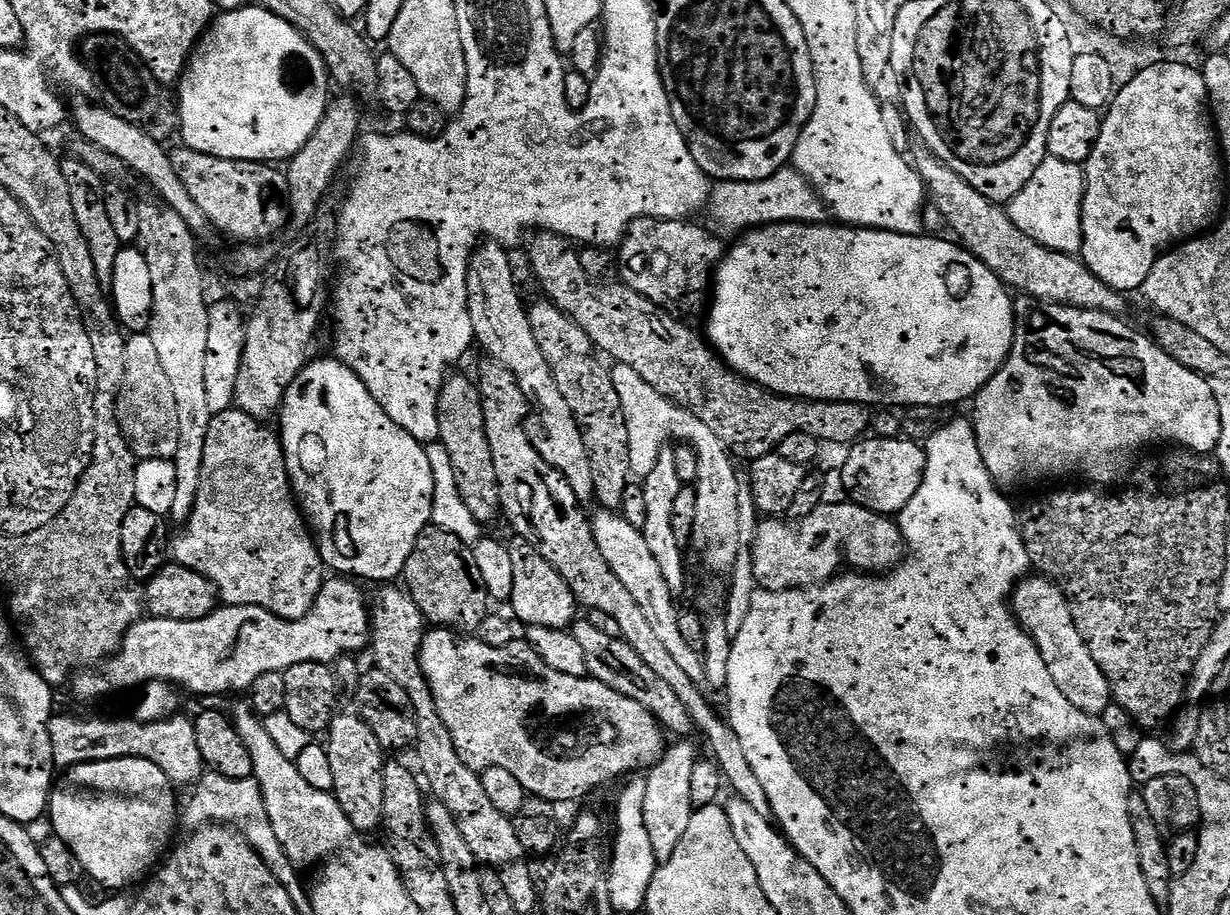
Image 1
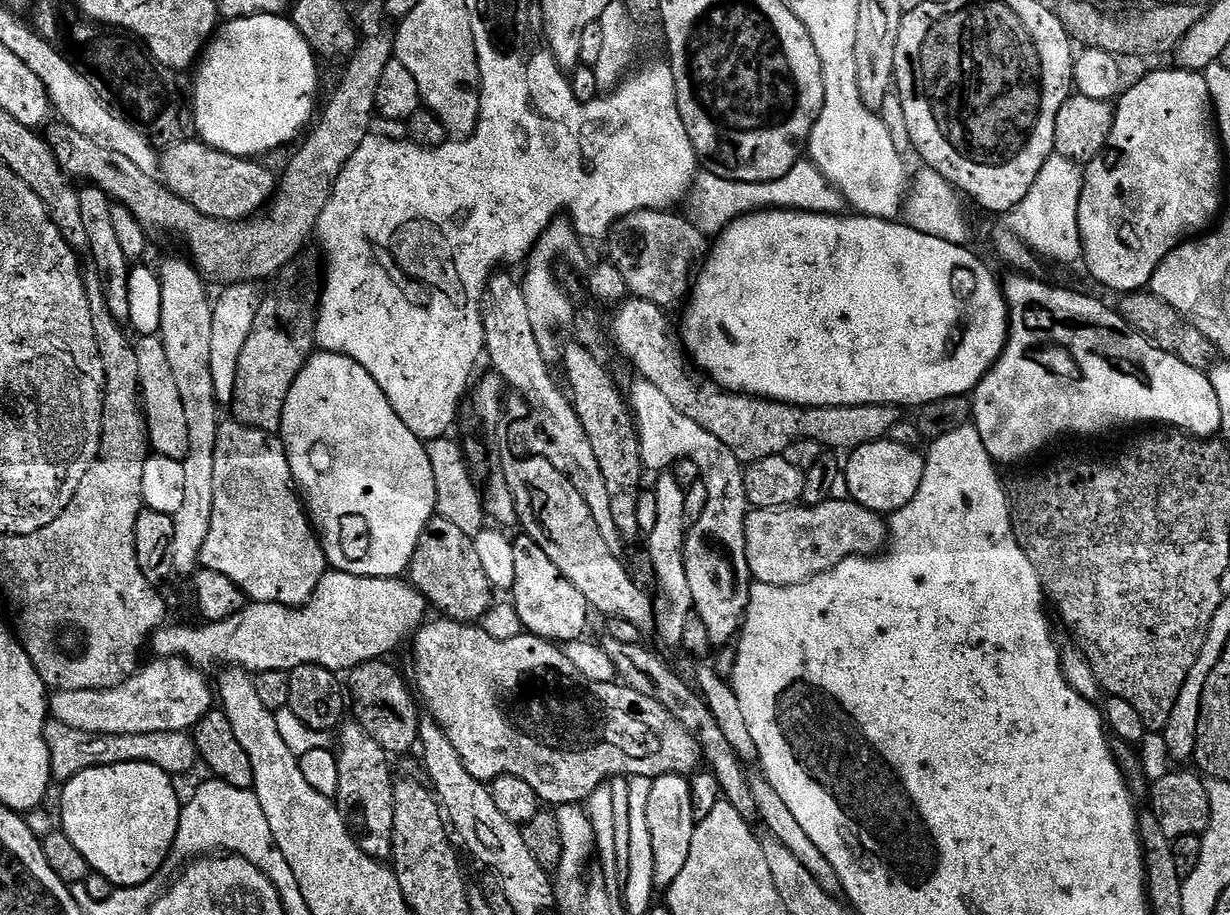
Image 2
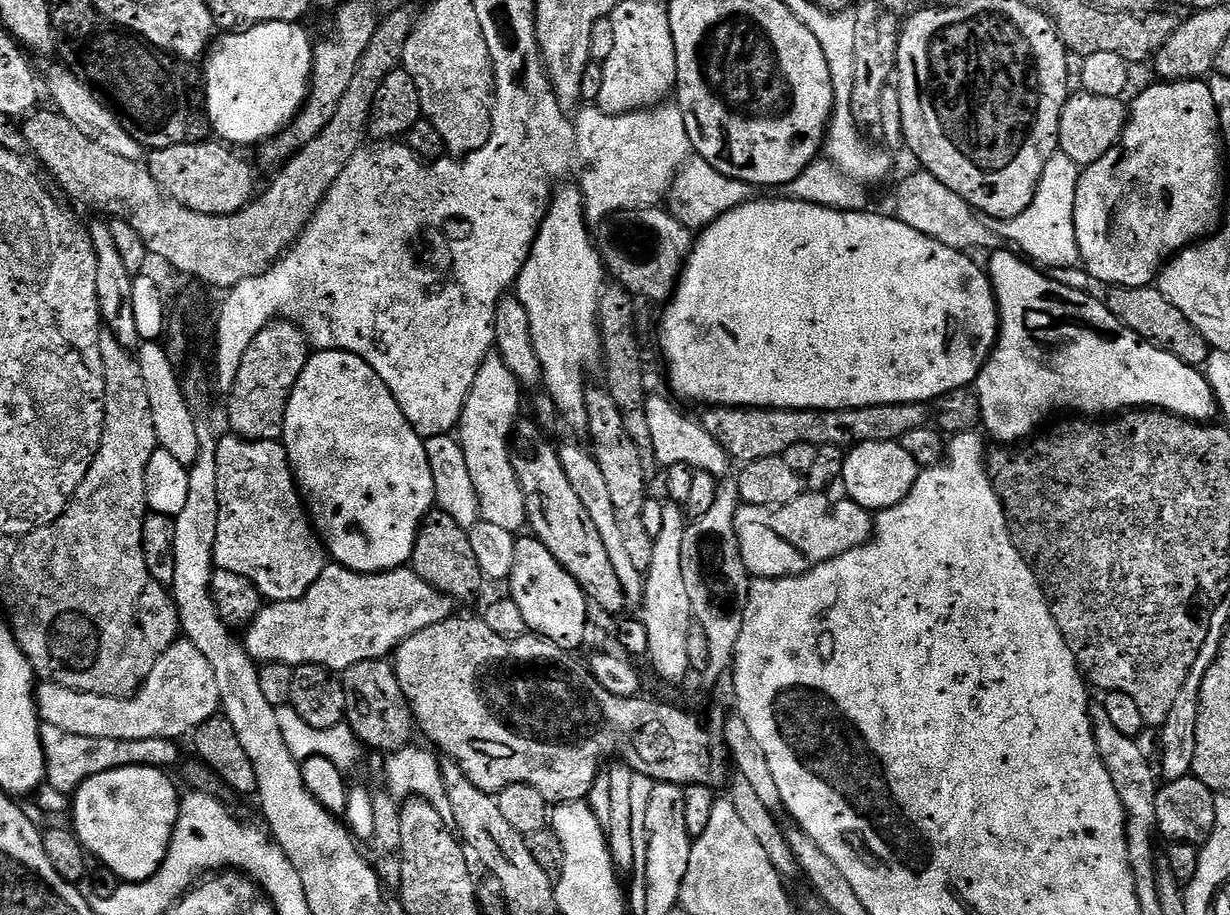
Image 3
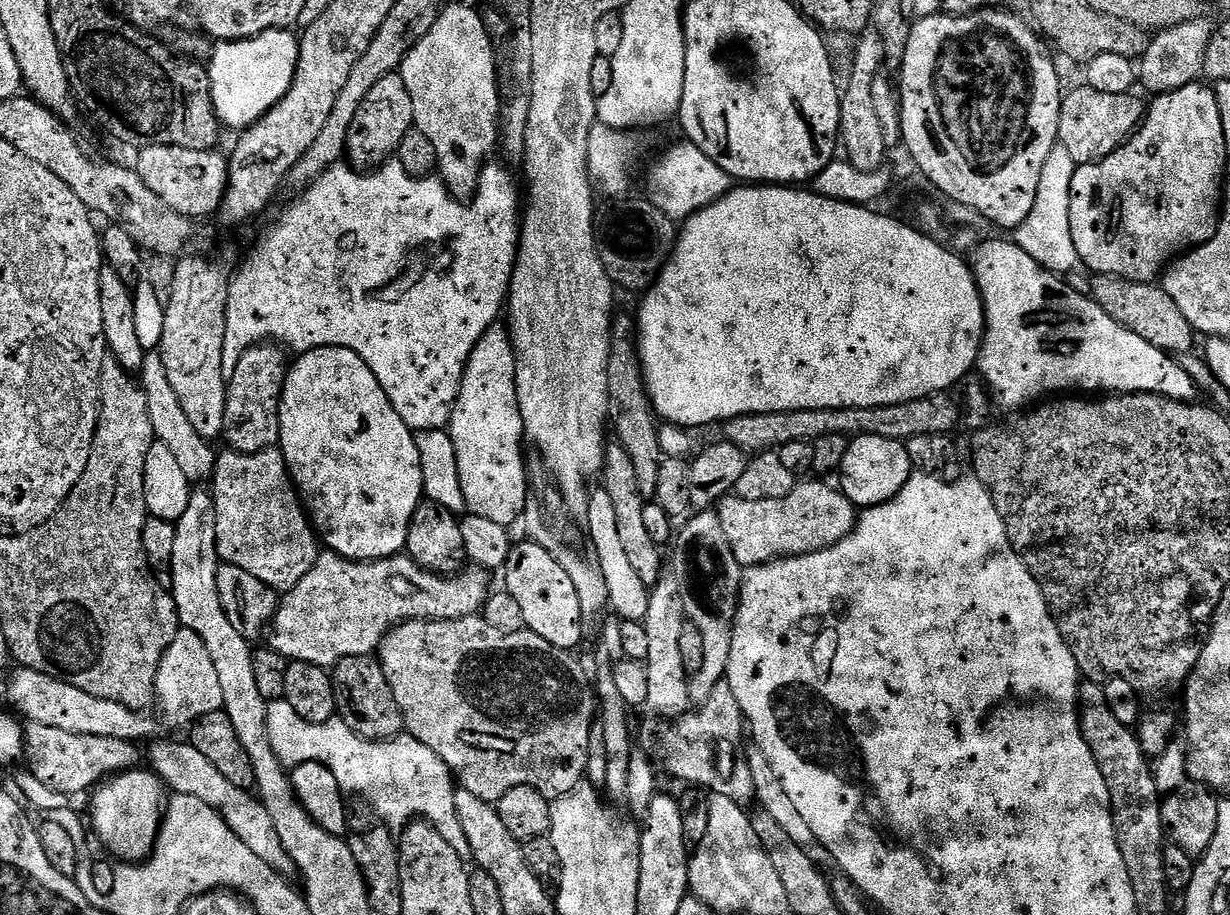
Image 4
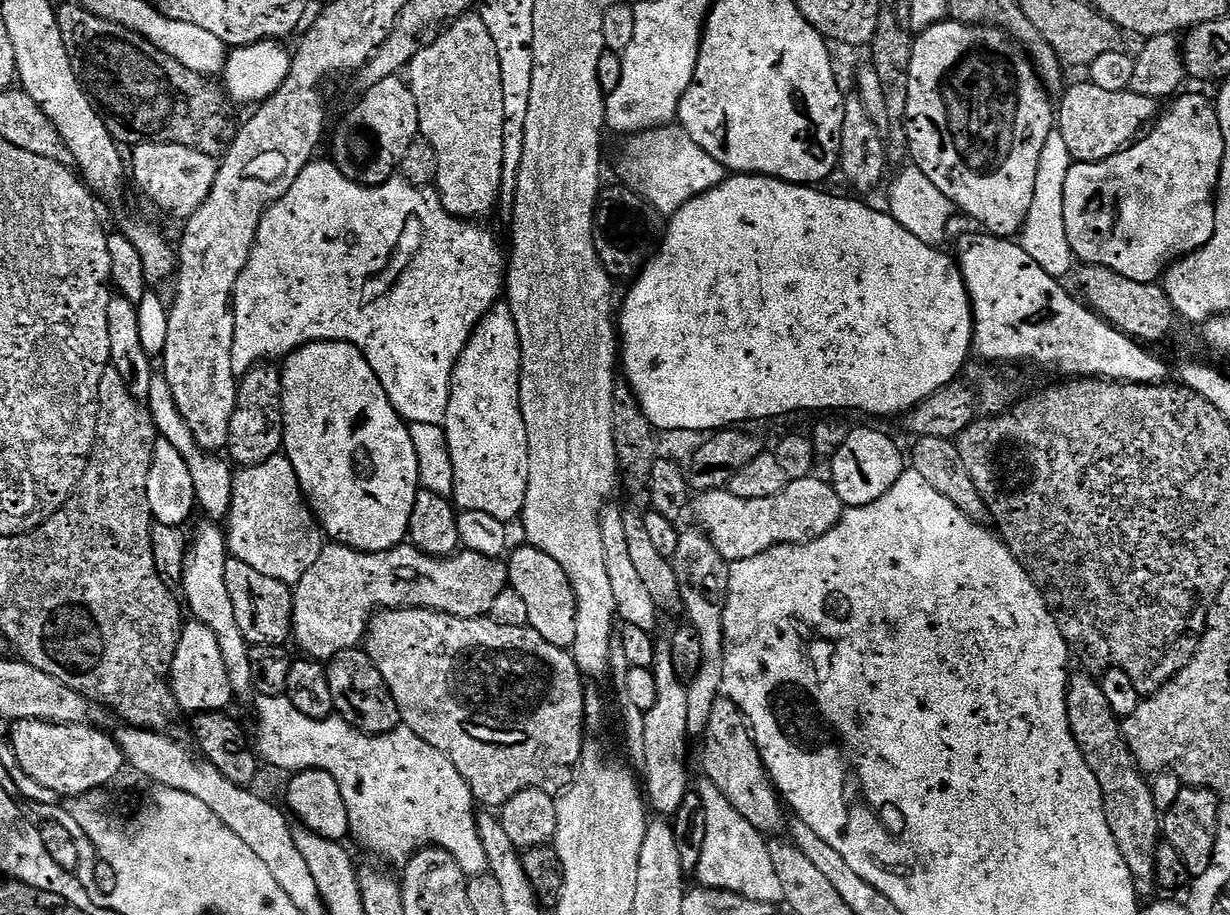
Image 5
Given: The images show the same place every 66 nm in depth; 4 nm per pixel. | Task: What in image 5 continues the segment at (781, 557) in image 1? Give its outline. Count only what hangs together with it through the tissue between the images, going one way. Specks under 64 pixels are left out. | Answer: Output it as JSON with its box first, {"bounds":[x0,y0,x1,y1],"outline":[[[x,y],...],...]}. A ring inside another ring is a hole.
{"bounds":[694,475,846,562],"outline":[[[815,475],[807,476],[801,480],[793,480],[784,487],[782,494],[774,494],[774,498],[738,498],[727,490],[718,492],[705,492],[695,501],[694,516],[700,519],[699,527],[707,532],[709,538],[722,558],[729,562],[754,558],[779,544],[805,544],[817,540],[836,527],[840,515],[846,511],[841,504],[838,494],[833,490],[827,479],[816,480]]]}

